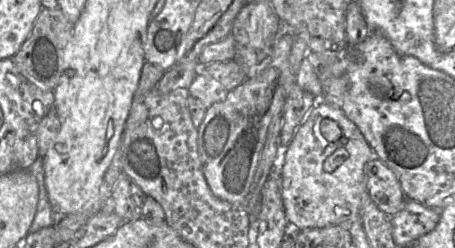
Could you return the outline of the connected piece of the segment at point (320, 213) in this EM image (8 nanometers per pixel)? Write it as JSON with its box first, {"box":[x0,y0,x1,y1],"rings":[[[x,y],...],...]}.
{"box":[281,100,374,232],"rings":[[[319,100],[283,151],[281,195],[289,226],[296,232],[360,217],[362,195],[367,192],[366,165],[374,156],[361,131],[344,112]]]}

